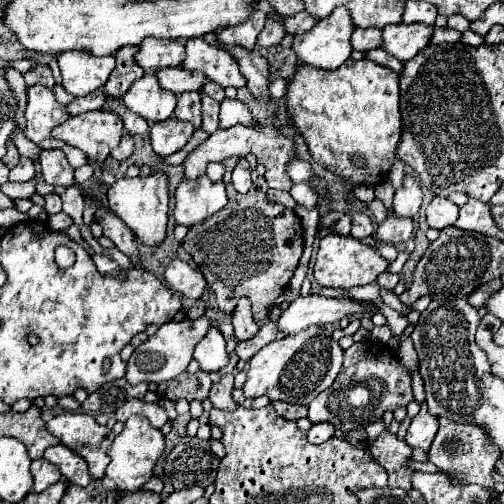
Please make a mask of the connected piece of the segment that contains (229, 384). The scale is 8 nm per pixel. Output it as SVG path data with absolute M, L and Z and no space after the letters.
M225 374L219 382L215 382L209 390L209 400L213 402L215 408L221 408L221 410L235 410L237 404L235 400L231 398L231 390L233 390L233 376L231 374Z

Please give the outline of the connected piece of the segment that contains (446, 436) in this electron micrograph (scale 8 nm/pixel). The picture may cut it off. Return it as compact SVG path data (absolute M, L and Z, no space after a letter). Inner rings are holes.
M439 418L439 432L431 444L429 450L429 462L433 462L441 472L451 476L453 486L465 486L465 484L479 484L483 488L493 486L493 468L499 460L499 448L491 448L487 444L487 438L479 432L479 428L471 428L467 424L455 424L447 418ZM491 460L491 468L485 468L483 464Z

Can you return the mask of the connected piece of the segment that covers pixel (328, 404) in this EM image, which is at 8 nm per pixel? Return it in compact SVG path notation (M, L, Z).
M365 340L355 342L351 348L345 350L345 362L339 376L309 404L307 418L311 422L331 422L335 428L349 432L367 428L371 422L381 420L387 410L395 412L397 408L407 406L411 400L411 378L401 366L395 350L383 342Z

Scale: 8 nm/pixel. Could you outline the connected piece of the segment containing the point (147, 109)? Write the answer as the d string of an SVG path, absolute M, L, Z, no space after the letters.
M145 74L127 90L123 102L127 104L129 110L143 116L149 124L155 124L171 118L177 98L173 92L159 88L155 74Z

